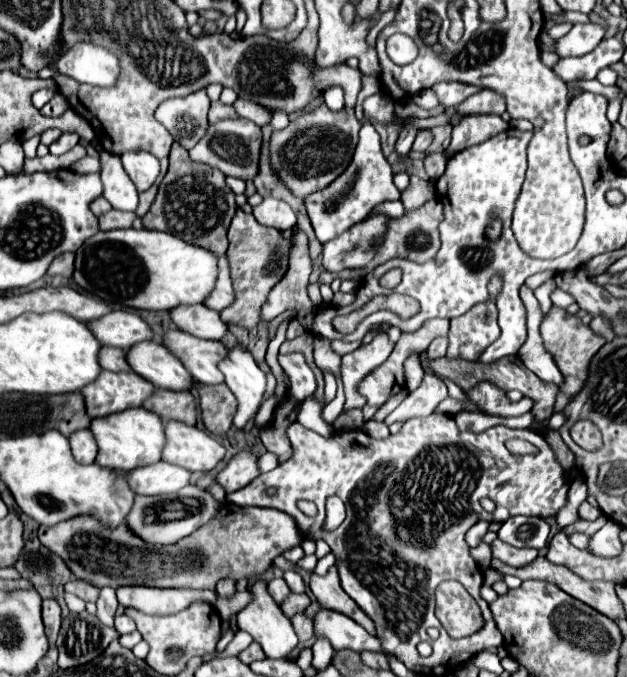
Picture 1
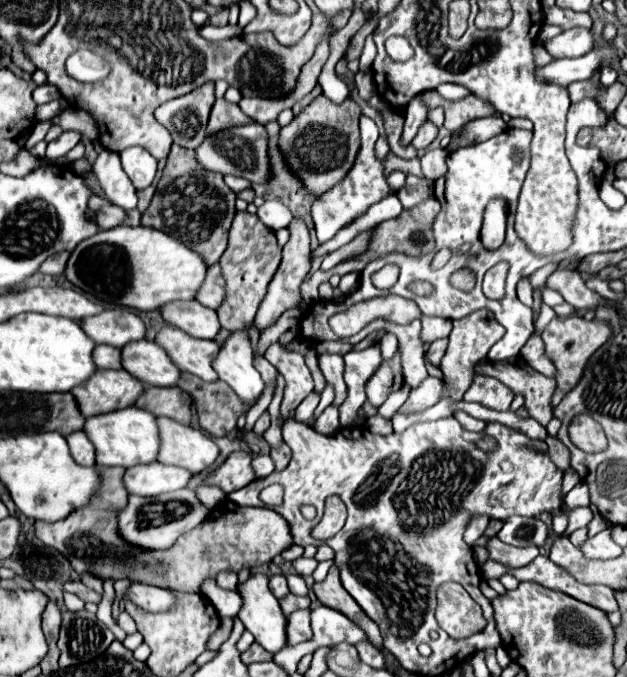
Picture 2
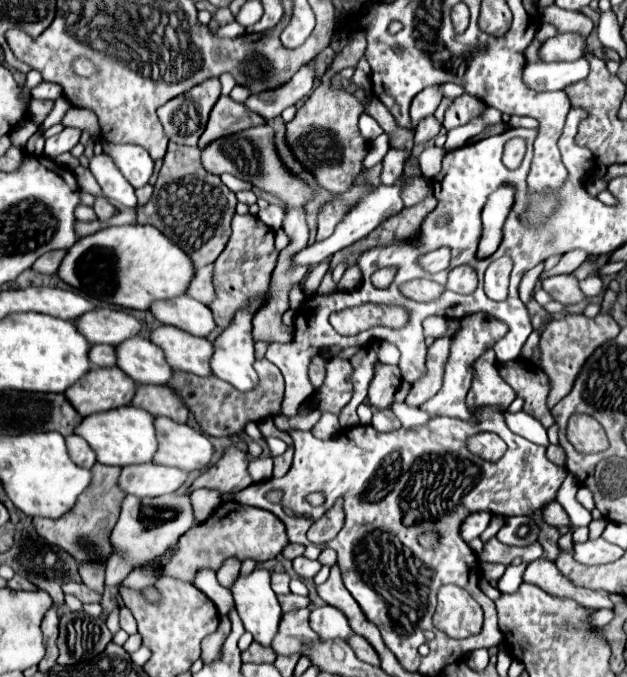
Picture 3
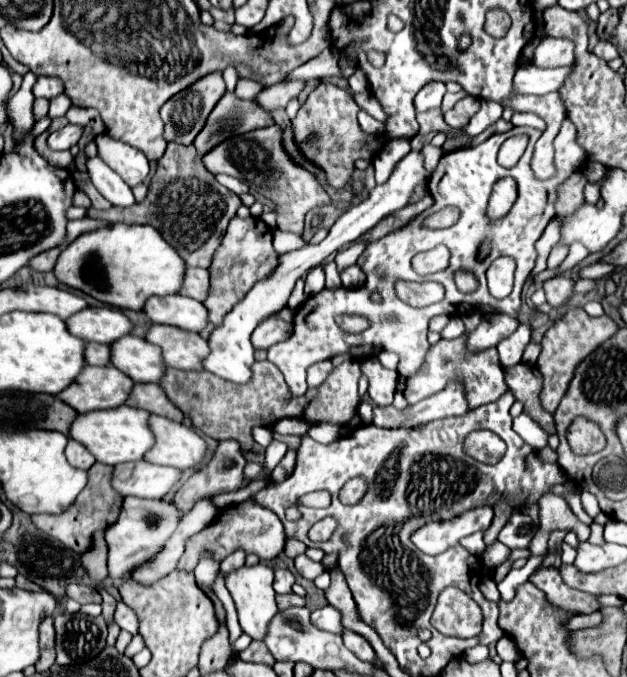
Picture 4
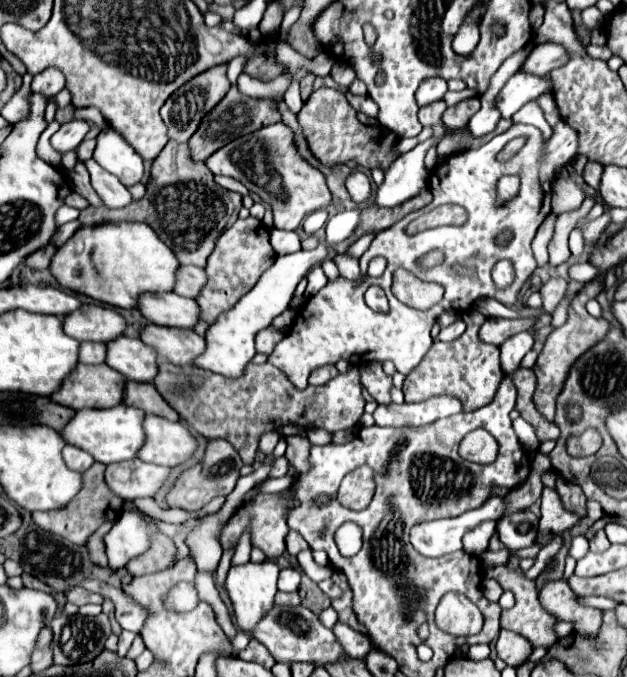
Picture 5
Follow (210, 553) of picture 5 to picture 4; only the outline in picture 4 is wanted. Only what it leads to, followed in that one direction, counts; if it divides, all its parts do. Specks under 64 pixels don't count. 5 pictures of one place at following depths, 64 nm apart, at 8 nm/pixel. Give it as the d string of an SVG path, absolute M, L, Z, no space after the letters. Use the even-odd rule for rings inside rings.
M274 440L274 442L266 448L266 460L264 460L264 464L266 464L266 470L268 470L268 472L274 470L274 466L282 460L282 456L286 454L286 450L288 450L288 446L286 446L284 442L278 442L278 440ZM208 554L202 556L202 560L200 560L198 566L194 568L196 584L198 584L198 586L204 586L204 588L208 588L208 590L212 590L214 580L216 580L216 576L218 576L218 566L220 566L220 564L218 564L216 560L212 560Z

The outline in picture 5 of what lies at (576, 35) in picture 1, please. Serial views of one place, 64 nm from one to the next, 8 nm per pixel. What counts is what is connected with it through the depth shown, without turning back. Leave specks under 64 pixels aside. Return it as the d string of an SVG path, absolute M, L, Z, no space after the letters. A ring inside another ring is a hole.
M538 44L522 64L522 70L532 74L548 74L568 62L568 52L560 44Z

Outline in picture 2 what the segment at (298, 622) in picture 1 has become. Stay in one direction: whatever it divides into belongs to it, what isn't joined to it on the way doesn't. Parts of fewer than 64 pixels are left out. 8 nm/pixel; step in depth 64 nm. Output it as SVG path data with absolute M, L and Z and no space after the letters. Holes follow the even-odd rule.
M296 610L292 616L288 616L288 642L298 644L310 638L312 638L310 610Z

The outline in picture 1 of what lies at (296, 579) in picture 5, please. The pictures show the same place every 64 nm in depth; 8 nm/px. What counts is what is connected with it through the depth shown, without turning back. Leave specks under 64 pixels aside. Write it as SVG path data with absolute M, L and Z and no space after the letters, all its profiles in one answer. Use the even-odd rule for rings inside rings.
M274 578L268 582L268 594L276 600L276 604L282 604L284 598L290 594L290 590L282 578Z

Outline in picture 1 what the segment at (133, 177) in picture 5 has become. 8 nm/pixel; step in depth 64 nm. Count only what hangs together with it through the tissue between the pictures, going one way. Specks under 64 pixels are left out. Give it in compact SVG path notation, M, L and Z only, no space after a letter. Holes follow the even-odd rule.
M148 152L122 154L122 166L124 166L126 174L132 178L132 182L136 184L138 192L148 190L156 182L156 178L160 174L158 158L148 154Z

